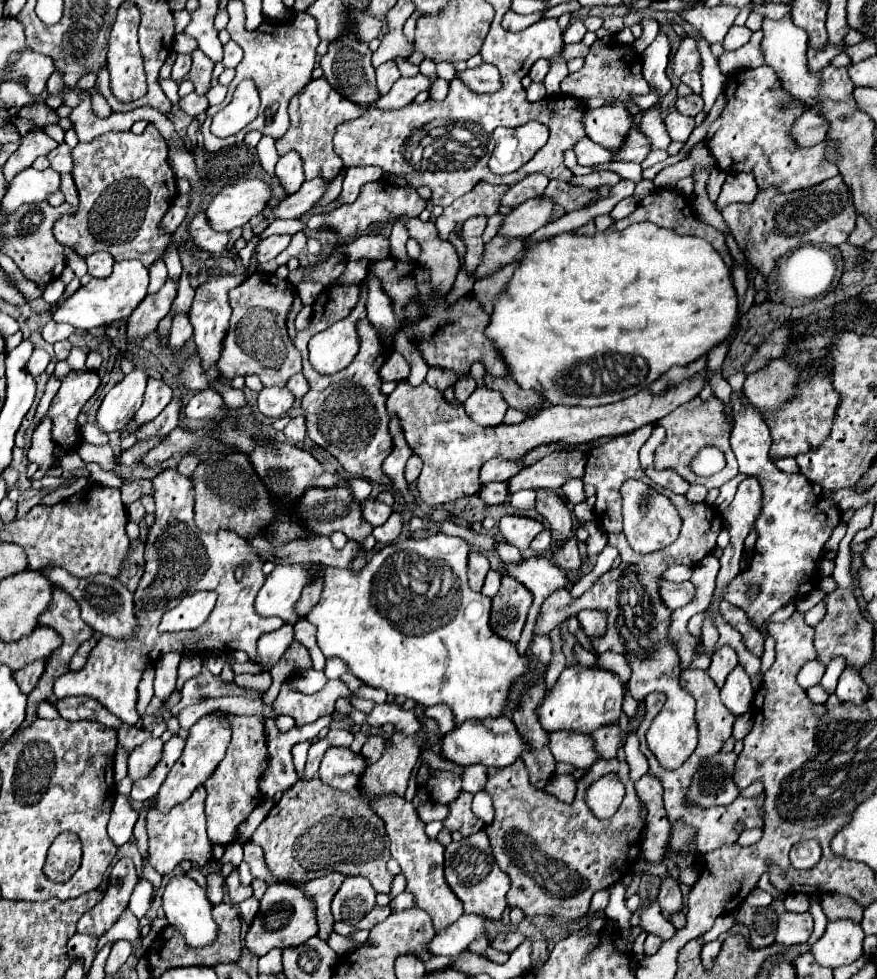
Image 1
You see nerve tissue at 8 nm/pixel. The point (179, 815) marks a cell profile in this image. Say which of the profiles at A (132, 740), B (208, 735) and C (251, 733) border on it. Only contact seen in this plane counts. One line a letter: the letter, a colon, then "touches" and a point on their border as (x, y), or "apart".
A: apart
B: touches (178, 802)
C: touches (205, 815)

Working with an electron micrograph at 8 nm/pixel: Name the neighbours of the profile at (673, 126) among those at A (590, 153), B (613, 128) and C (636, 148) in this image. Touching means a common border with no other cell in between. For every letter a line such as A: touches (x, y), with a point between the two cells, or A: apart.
A: apart
B: apart
C: apart

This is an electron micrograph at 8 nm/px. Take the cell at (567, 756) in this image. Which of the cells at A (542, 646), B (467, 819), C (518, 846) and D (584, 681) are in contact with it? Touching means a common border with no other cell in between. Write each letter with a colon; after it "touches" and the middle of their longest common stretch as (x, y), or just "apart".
A: apart
B: apart
C: touches (595, 763)
D: touches (571, 732)

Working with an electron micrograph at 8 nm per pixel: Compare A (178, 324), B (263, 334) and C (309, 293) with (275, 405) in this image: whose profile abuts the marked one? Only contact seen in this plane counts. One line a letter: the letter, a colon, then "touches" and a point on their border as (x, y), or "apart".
A: apart
B: touches (275, 385)
C: apart

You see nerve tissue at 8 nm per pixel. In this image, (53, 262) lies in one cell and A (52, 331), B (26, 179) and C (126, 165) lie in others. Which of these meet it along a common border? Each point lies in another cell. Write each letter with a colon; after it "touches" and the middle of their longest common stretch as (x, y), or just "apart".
A: apart
B: touches (24, 204)
C: touches (54, 224)

